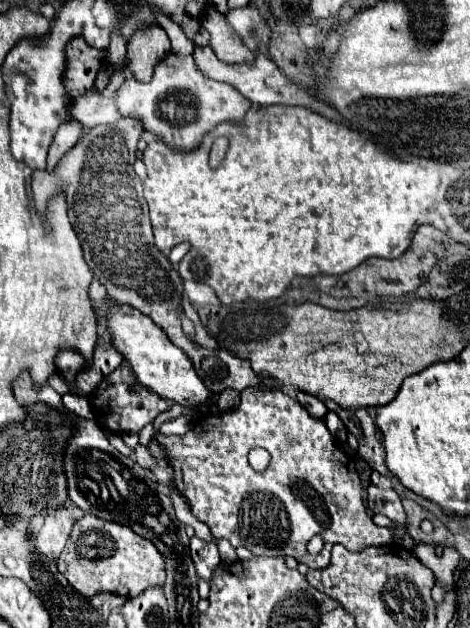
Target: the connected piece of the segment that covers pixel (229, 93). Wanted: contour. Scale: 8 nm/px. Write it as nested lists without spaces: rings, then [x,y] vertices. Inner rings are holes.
[[[175,55],[163,57],[155,69],[153,79],[143,83],[125,73],[125,81],[115,93],[115,105],[123,117],[139,119],[145,131],[159,137],[165,145],[173,145],[181,151],[191,151],[201,145],[203,135],[209,133],[219,123],[243,123],[245,113],[251,107],[251,101],[243,97],[233,85],[221,83],[203,75],[203,71],[193,61],[193,55]]]

